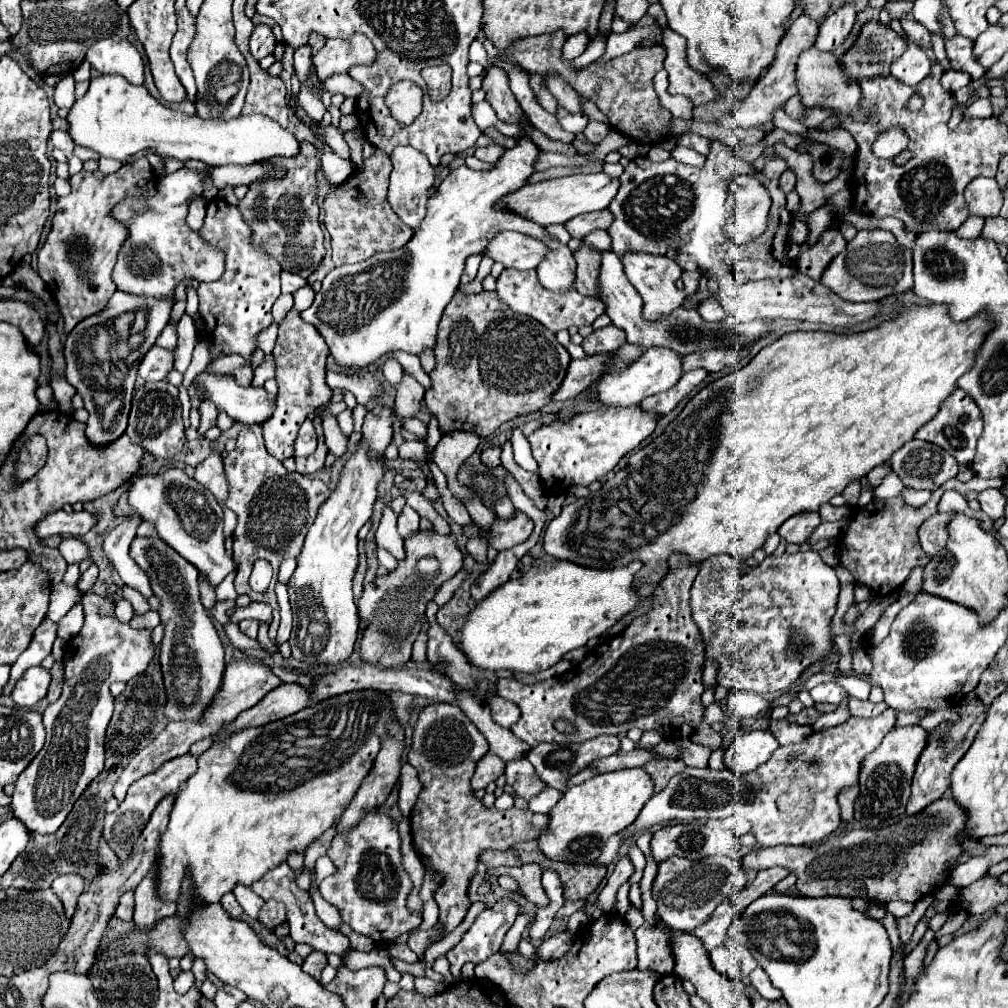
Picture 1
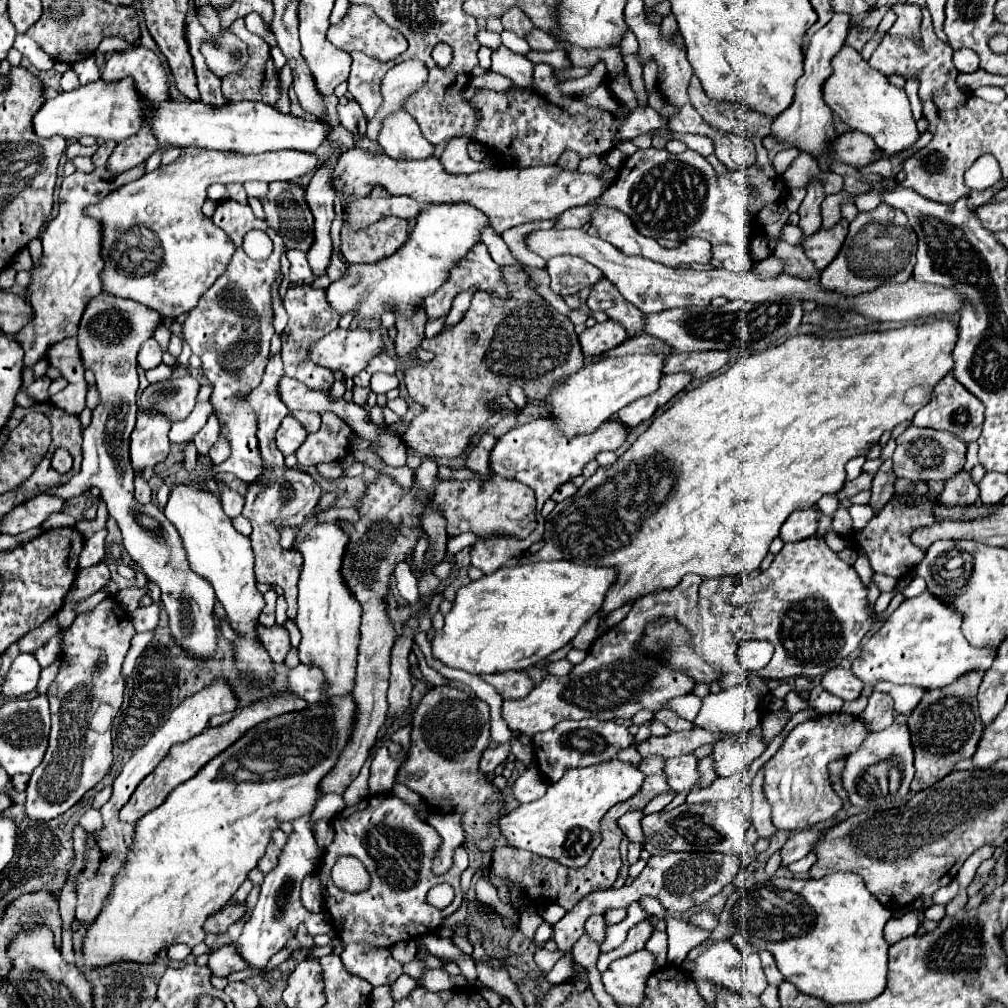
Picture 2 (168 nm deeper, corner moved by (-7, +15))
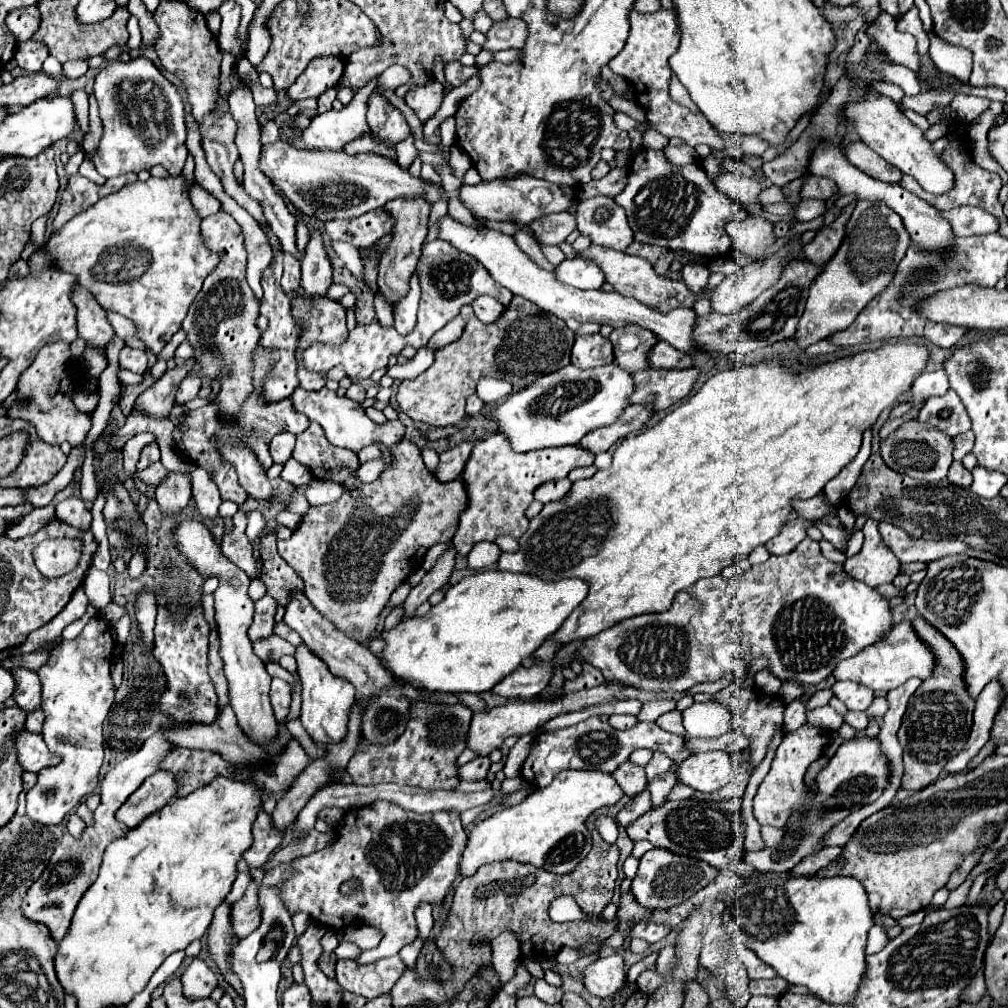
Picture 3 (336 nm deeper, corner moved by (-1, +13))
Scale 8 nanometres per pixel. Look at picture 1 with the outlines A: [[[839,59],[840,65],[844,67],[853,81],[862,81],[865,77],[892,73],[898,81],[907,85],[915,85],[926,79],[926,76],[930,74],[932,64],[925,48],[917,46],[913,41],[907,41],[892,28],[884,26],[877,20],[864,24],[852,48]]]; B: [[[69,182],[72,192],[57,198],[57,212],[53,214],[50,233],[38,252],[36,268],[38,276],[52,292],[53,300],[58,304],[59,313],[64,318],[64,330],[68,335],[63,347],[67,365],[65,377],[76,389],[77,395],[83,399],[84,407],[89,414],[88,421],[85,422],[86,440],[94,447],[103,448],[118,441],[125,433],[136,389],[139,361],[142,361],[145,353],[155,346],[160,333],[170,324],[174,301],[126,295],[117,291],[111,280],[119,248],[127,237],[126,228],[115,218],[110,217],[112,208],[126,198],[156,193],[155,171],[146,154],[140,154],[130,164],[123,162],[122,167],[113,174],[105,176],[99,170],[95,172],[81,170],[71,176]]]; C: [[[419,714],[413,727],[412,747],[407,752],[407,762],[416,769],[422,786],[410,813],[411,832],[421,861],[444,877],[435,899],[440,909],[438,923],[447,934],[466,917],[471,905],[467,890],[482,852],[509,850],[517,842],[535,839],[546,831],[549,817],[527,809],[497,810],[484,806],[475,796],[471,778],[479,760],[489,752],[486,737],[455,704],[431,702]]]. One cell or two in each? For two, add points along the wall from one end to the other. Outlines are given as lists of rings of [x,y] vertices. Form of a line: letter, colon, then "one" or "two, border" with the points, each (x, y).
A: two, border (906, 40), (902, 52), (890, 62), (890, 72)
B: two, border (117, 291), (99, 311), (84, 317), (68, 335)
C: one

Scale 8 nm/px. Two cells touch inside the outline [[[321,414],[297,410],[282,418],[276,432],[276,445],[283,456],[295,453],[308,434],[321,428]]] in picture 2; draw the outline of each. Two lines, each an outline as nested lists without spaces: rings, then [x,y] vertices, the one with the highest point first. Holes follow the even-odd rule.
[[[297,410],[290,412],[292,417],[299,420],[306,429],[306,433],[314,434],[317,433],[318,429],[321,428],[321,414],[315,412],[305,412],[303,410]]]
[[[288,414],[282,418],[276,432],[276,445],[283,456],[295,453],[307,438],[305,426]]]

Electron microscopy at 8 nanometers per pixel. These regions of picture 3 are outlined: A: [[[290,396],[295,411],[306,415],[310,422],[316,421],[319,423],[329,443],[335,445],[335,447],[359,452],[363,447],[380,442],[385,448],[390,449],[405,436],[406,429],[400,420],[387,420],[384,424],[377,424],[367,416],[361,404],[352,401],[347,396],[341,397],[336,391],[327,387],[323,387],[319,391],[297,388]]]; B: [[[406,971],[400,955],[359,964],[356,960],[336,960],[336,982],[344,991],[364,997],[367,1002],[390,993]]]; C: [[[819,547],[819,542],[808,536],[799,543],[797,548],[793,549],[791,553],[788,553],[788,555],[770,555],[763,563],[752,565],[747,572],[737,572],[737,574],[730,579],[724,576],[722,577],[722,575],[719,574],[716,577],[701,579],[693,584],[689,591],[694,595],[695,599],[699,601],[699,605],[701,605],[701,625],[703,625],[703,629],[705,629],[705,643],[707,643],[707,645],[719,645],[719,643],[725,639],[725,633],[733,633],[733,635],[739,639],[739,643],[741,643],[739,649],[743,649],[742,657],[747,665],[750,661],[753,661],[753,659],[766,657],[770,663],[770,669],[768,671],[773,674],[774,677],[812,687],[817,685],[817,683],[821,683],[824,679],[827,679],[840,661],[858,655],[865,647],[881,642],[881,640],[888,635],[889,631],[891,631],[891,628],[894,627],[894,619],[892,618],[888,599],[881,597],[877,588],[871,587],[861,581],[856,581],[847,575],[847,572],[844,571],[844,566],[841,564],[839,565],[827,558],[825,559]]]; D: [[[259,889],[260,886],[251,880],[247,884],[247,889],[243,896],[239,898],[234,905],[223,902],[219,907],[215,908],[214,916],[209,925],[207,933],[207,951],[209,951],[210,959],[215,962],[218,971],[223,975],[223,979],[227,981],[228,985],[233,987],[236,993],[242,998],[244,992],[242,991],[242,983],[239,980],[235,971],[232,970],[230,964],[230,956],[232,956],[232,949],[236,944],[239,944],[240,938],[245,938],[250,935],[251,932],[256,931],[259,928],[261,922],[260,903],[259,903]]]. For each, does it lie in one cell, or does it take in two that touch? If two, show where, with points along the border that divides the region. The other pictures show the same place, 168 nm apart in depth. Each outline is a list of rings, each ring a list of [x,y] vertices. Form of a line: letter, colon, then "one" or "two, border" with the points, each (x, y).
A: one
B: one
C: one
D: two, border (232, 905), (230, 924), (232, 930), (239, 938)

